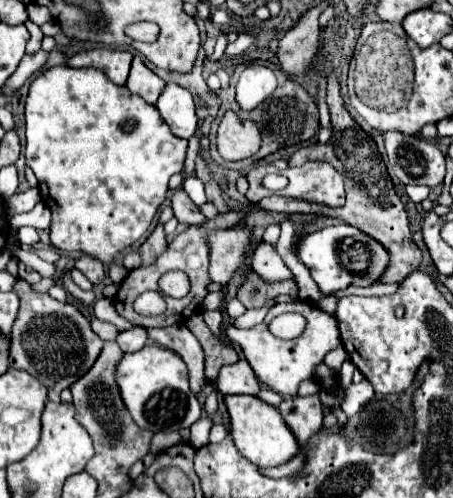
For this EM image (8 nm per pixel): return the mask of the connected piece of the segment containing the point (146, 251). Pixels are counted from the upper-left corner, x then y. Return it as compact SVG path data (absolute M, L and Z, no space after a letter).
M157 224L157 228L153 230L153 234L141 244L139 254L141 254L141 266L153 264L153 260L157 260L157 256L161 256L167 248L167 240L165 240L165 230L161 224Z

